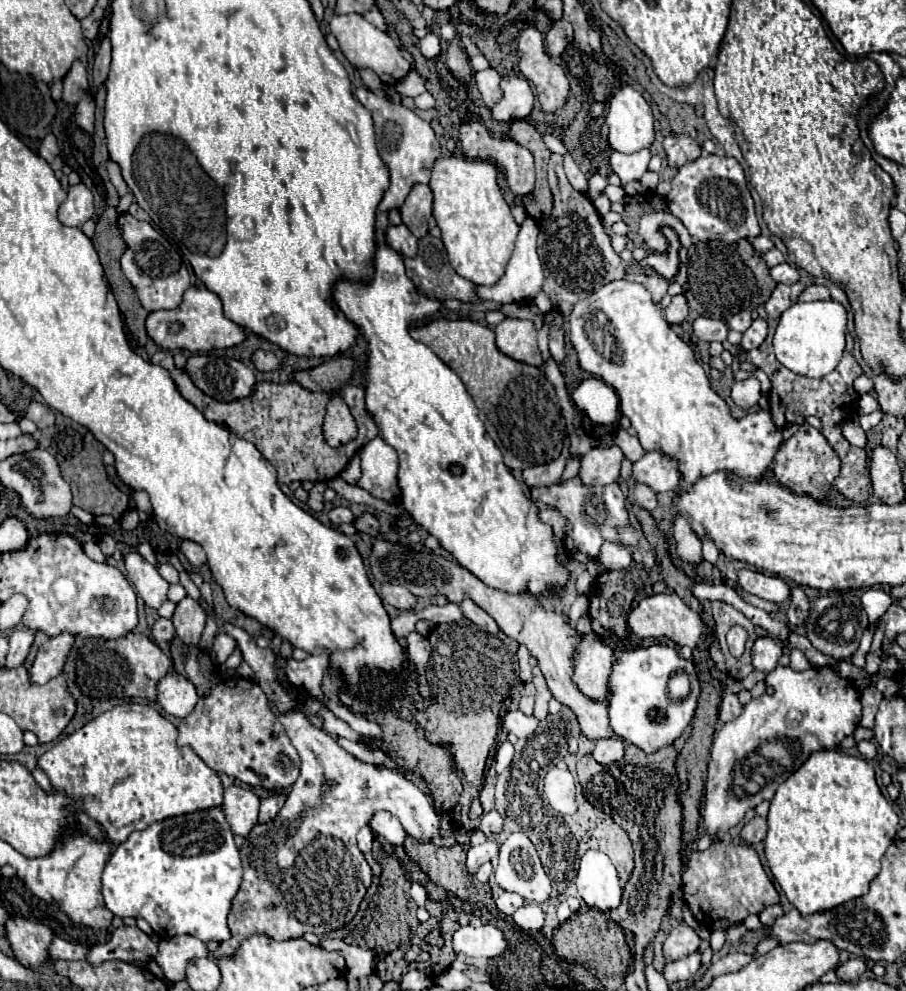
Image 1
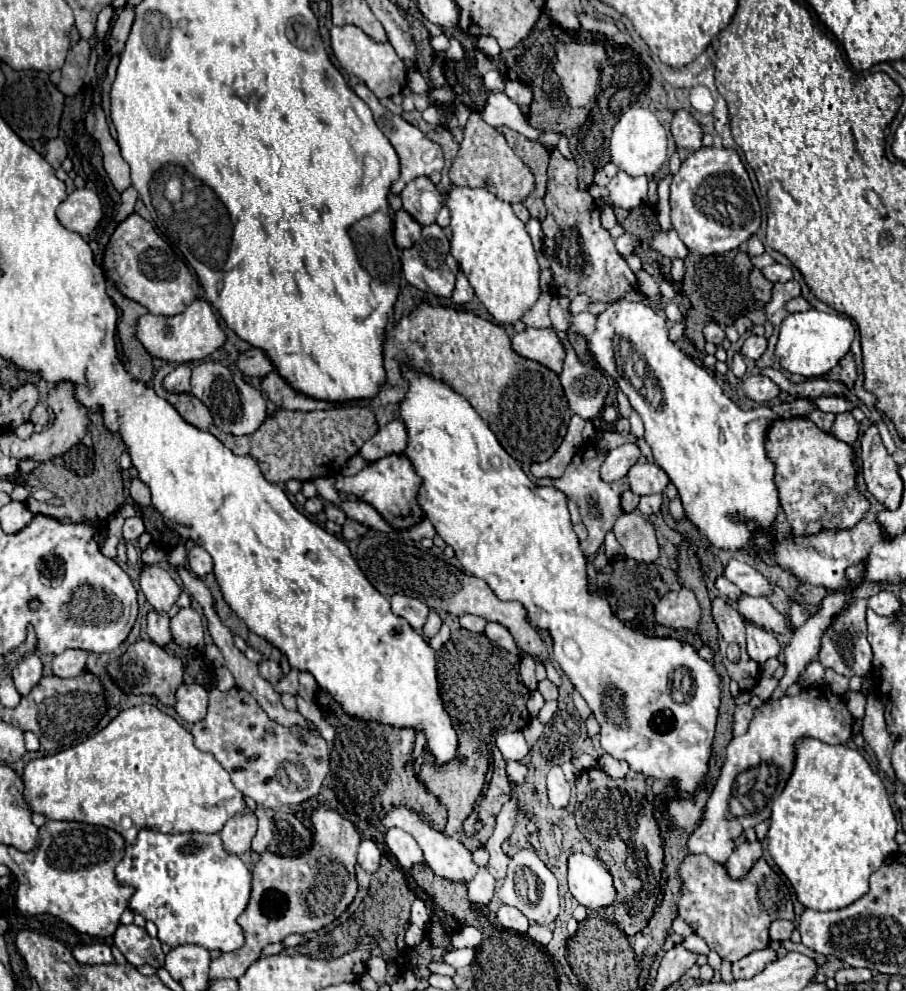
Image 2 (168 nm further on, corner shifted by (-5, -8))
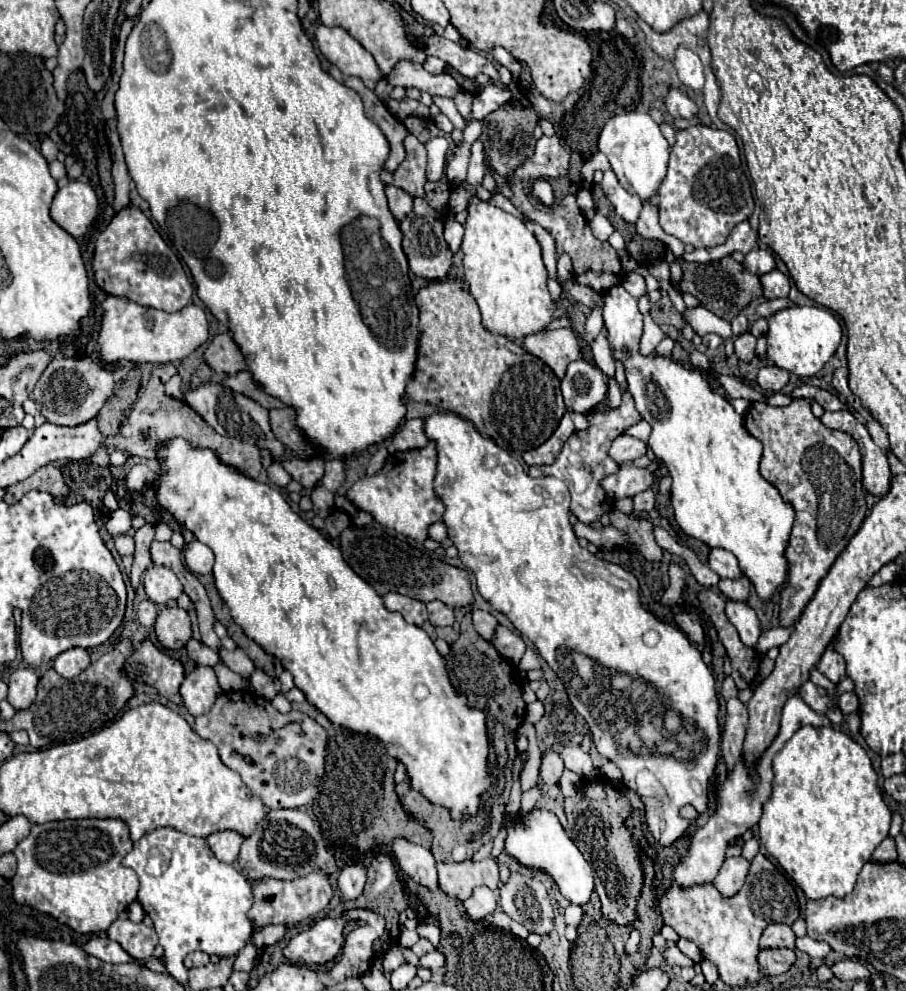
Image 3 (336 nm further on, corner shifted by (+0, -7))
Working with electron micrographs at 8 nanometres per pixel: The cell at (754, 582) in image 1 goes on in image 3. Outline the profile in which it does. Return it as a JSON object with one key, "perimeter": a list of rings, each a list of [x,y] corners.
{"perimeter":[[[711,548],[711,552],[709,552],[709,568],[713,572],[717,572],[721,578],[735,580],[735,578],[741,576],[737,558],[729,550],[723,550],[723,548]]]}

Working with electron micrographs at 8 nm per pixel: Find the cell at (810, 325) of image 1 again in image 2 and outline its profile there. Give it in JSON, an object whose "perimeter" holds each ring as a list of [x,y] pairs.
{"perimeter":[[[810,309],[804,313],[792,313],[782,321],[778,343],[776,343],[776,357],[780,365],[802,377],[820,377],[828,373],[838,361],[850,351],[850,343],[854,339],[854,325],[852,319],[846,315],[830,315],[818,309]]]}

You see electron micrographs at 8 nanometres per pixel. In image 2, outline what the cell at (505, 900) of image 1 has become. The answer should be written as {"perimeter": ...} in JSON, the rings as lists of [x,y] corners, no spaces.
{"perimeter":[[[502,905],[496,915],[498,915],[498,921],[500,921],[502,927],[512,929],[512,931],[518,931],[522,935],[528,931],[528,925],[530,925],[528,919],[526,919],[526,915],[522,911],[516,911],[516,907]]]}

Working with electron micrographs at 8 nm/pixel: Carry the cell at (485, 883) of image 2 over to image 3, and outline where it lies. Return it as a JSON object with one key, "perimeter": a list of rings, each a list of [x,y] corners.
{"perimeter":[[[477,888],[469,900],[463,902],[471,920],[483,920],[497,908],[497,896],[489,888]]]}

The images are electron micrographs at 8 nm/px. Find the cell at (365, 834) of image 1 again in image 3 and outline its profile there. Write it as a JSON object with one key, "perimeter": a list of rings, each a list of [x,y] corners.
{"perimeter":[[[349,864],[341,870],[337,878],[337,892],[341,896],[341,902],[355,900],[365,886],[365,868],[361,864]]]}

